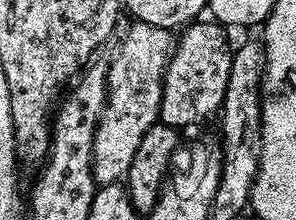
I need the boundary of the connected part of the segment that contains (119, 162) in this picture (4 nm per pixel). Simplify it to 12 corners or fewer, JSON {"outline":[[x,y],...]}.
{"outline":[[132,21],[93,136],[99,184],[126,175],[159,121],[176,35]]}

